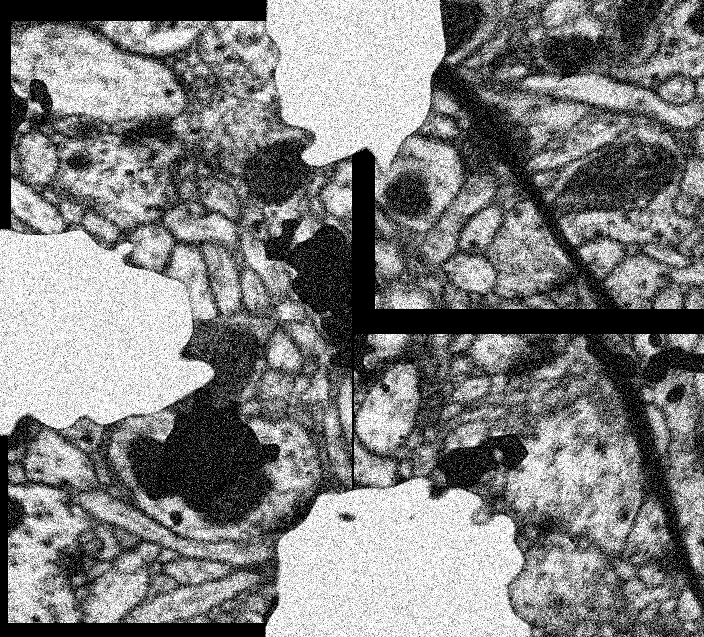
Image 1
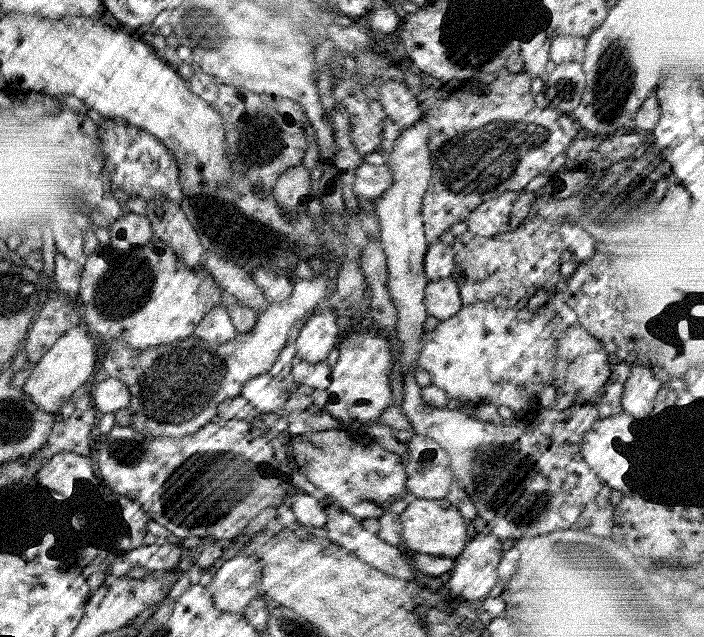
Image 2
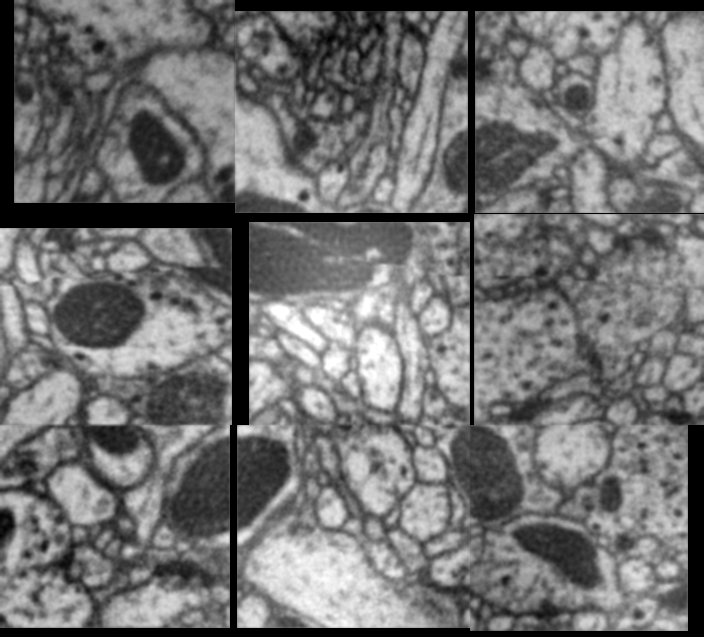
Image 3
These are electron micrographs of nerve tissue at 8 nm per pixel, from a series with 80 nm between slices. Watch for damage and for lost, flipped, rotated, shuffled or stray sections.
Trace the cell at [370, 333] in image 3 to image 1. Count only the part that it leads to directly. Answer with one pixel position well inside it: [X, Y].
[384, 418]

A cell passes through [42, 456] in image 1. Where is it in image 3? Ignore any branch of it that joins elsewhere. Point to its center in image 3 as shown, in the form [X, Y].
[81, 502]

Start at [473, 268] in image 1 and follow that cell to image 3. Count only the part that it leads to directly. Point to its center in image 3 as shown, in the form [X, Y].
[433, 320]

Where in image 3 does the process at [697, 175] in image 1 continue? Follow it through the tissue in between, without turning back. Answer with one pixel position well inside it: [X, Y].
[703, 206]

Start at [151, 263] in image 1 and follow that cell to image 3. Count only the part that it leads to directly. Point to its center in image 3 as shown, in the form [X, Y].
[126, 259]

